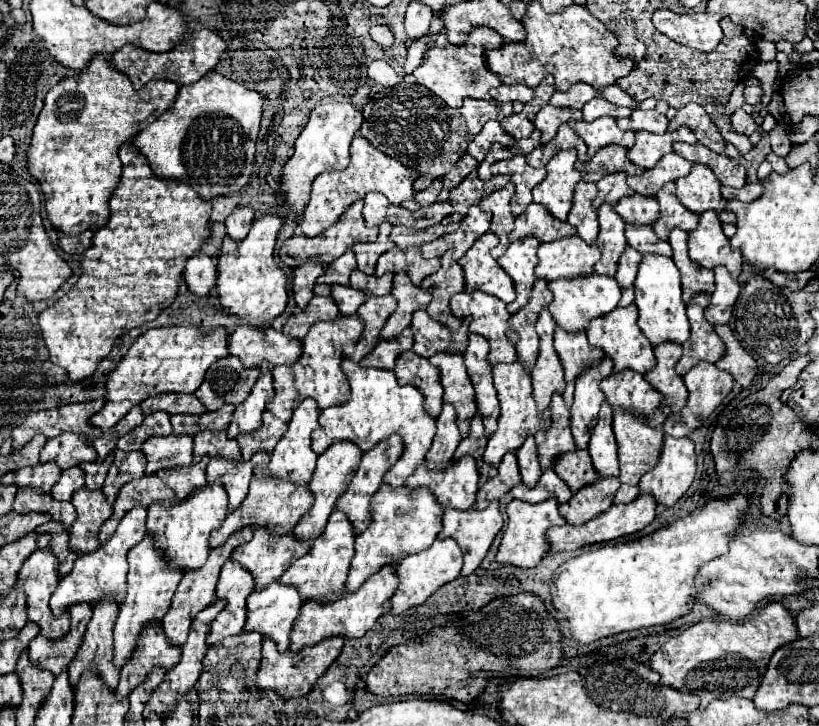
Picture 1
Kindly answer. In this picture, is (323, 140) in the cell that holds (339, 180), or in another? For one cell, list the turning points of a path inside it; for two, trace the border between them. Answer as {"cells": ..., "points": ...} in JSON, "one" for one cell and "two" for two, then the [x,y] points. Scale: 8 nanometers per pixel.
{"cells":"two","points":[[305,210],[315,179],[329,171],[342,171],[346,169],[350,163],[351,143],[358,136]]}

